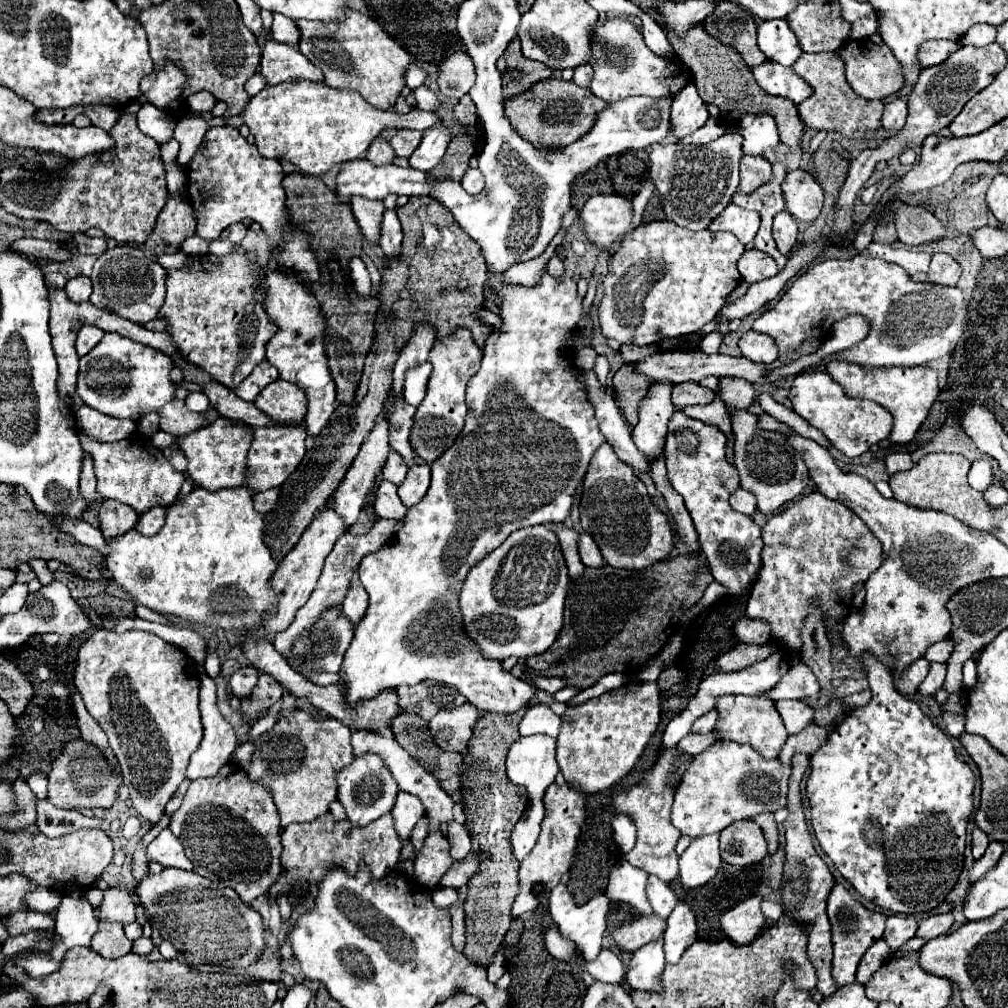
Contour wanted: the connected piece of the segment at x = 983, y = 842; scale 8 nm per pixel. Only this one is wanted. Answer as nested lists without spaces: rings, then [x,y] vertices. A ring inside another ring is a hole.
[[[973,829],[973,857],[979,859],[989,845],[989,837],[981,829]]]

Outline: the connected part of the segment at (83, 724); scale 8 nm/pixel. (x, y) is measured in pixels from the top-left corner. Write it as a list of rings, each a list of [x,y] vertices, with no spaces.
[[[71,685],[71,697],[73,697],[73,707],[75,707],[75,715],[77,715],[77,725],[79,725],[81,737],[83,737],[87,743],[99,745],[99,749],[101,749],[103,755],[109,759],[109,763],[111,763],[111,765],[117,765],[117,759],[115,759],[113,751],[111,751],[109,745],[107,745],[107,735],[103,733],[103,729],[99,727],[99,723],[97,723],[97,721],[89,715],[89,711],[85,709],[83,699],[81,699],[81,693],[77,691],[75,685]]]

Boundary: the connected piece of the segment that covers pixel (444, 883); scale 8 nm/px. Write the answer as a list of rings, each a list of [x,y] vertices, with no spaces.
[[[471,851],[467,855],[467,859],[463,859],[463,863],[453,863],[449,867],[449,871],[441,877],[439,885],[441,887],[455,887],[455,889],[465,887],[467,879],[475,873],[475,859],[479,859],[479,855],[475,855],[475,851]]]

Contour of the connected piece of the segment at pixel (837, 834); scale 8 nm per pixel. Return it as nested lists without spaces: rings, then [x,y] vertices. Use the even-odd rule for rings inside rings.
[[[867,659],[867,679],[869,679],[869,687],[873,693],[873,699],[859,709],[849,711],[843,721],[839,721],[833,729],[831,735],[827,737],[825,745],[815,751],[811,755],[811,771],[807,777],[807,785],[805,785],[805,793],[809,799],[809,807],[811,807],[811,825],[813,825],[813,833],[821,845],[821,849],[829,855],[829,859],[833,861],[835,869],[869,901],[877,903],[879,907],[891,911],[891,913],[899,913],[899,915],[923,915],[927,911],[931,911],[933,907],[941,905],[947,897],[947,893],[953,889],[953,885],[959,879],[959,873],[963,869],[963,851],[965,851],[965,839],[967,839],[967,823],[969,817],[973,813],[973,787],[975,787],[975,775],[969,769],[967,763],[963,763],[961,759],[957,759],[953,743],[949,739],[947,733],[943,733],[937,725],[931,723],[931,719],[921,711],[921,707],[907,699],[905,695],[901,695],[895,685],[891,675],[887,675],[887,671],[883,671],[883,667],[879,667],[879,663],[875,663],[875,659]]]

